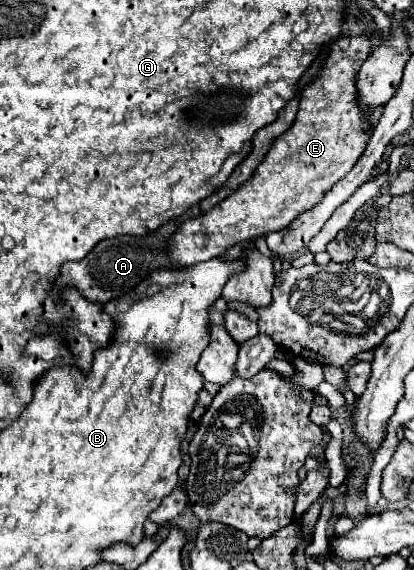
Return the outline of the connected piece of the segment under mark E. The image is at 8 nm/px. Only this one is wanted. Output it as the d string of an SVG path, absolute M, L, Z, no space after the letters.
M365 33L357 37L341 37L329 45L329 55L321 71L301 91L299 111L293 125L271 143L255 173L211 211L187 219L179 227L169 245L171 257L179 267L213 259L223 255L225 249L235 243L287 227L299 213L319 203L323 193L351 171L359 155L365 151L367 139L371 139L371 133L363 131L363 115L373 119L373 123L379 123L379 115L383 113L383 107L363 111L363 107L359 107L359 95L355 95L355 79L369 51L371 35Z

